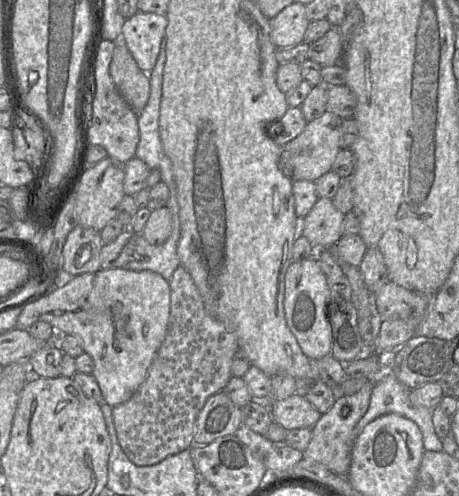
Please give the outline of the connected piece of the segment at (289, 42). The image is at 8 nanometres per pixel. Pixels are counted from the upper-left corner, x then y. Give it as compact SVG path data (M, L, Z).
M293 2L271 19L271 40L277 48L295 47L302 43L310 21L306 16L306 5Z

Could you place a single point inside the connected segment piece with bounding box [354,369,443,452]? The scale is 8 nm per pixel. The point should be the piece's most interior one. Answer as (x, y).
(389, 395)

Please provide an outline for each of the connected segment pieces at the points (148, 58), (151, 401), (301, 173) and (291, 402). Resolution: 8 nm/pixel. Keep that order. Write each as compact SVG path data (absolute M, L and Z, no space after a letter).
M137 12L123 24L121 40L139 68L147 74L156 64L167 22L166 15Z
M180 265L175 270L169 284L171 290L170 319L165 339L152 361L144 382L141 384L138 390L130 397L130 399L122 404L113 407L112 410L114 426L116 429L119 444L128 459L137 466L155 465L171 455L180 453L186 449L190 449L190 447L193 445L195 421L200 410L203 408L206 400L211 395L221 391L230 380L230 378L232 377L231 365L236 353L240 350L236 336L233 333L229 332L222 322L216 320L208 313L205 308L204 301L197 289L197 286L195 285L189 272L183 266Z
M326 110L322 116L309 122L298 137L284 145L280 157L282 172L293 182L298 180L315 182L331 171L336 156L341 150L341 120L339 116Z
M296 393L272 402L270 413L272 421L287 430L312 428L322 415L308 400Z

